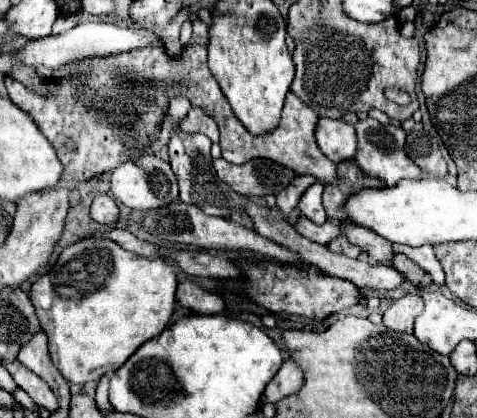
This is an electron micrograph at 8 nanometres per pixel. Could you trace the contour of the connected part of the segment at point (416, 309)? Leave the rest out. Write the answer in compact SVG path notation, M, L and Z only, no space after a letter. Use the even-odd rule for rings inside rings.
M416 293L404 295L388 307L388 311L384 313L384 325L392 331L412 333L412 323L418 313L422 313L422 297Z

